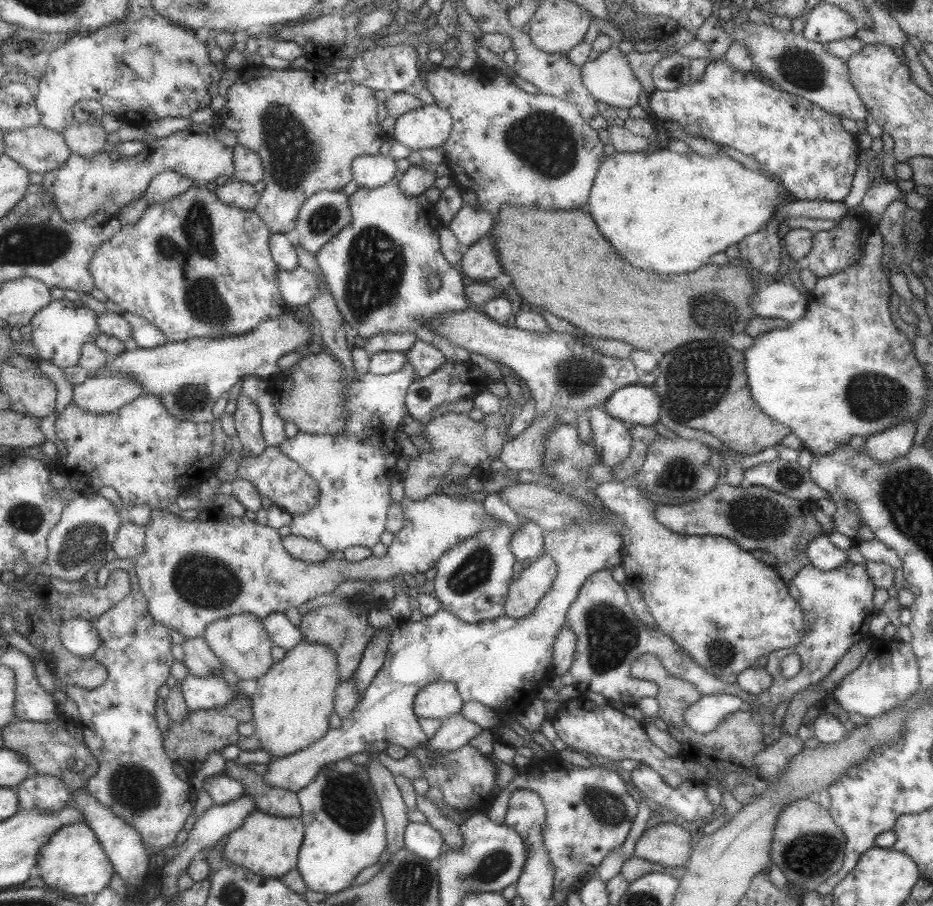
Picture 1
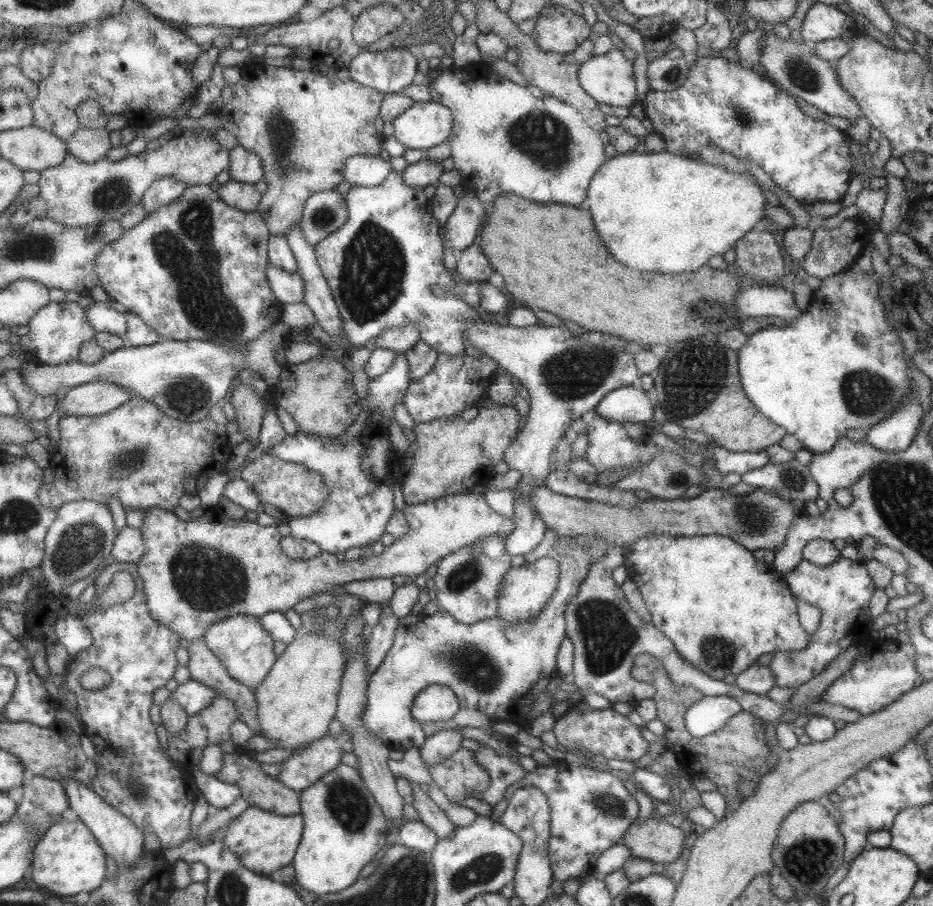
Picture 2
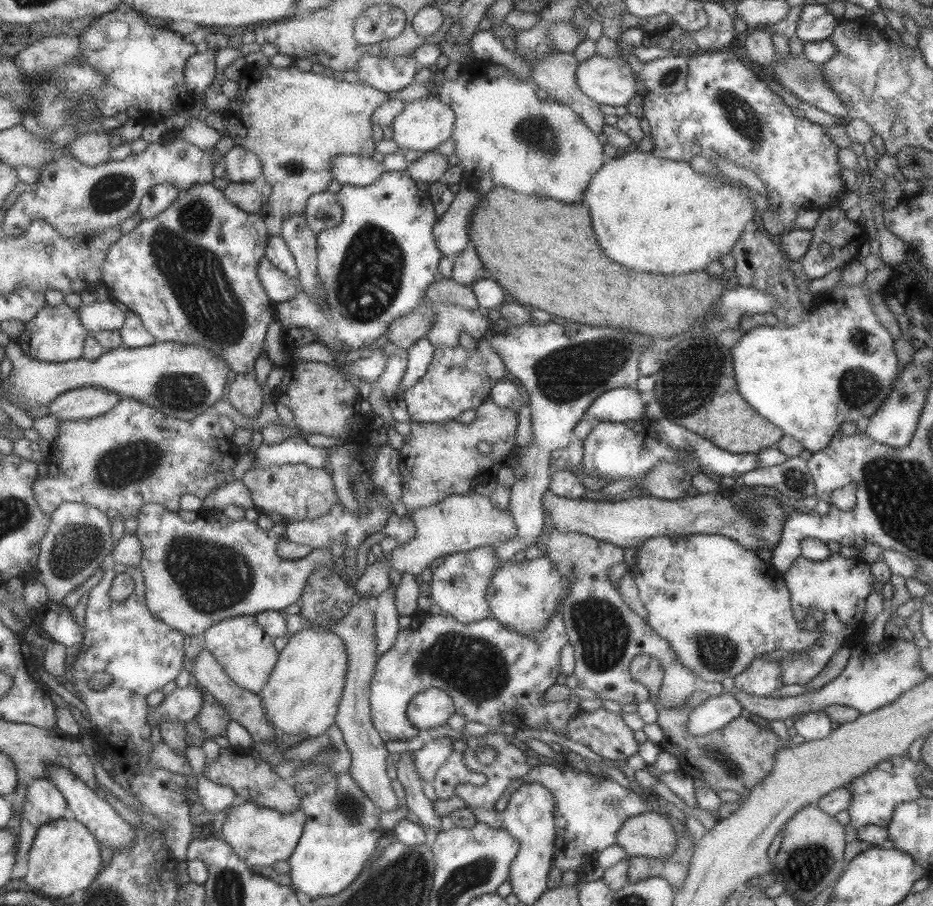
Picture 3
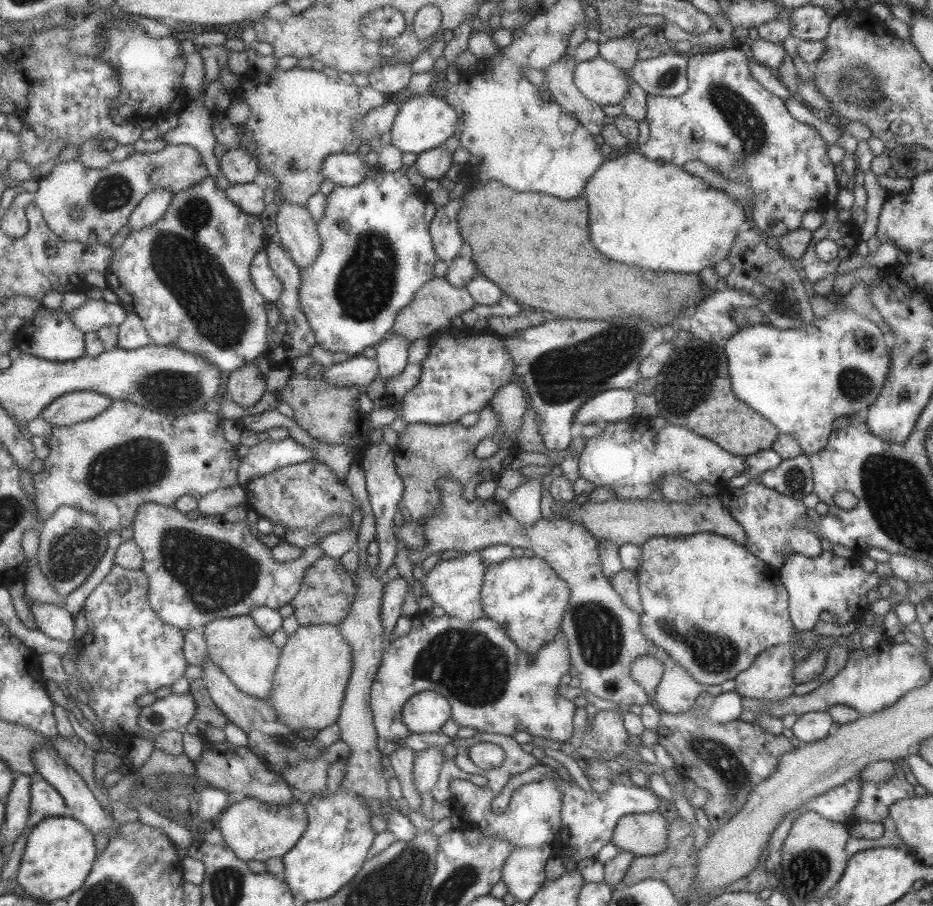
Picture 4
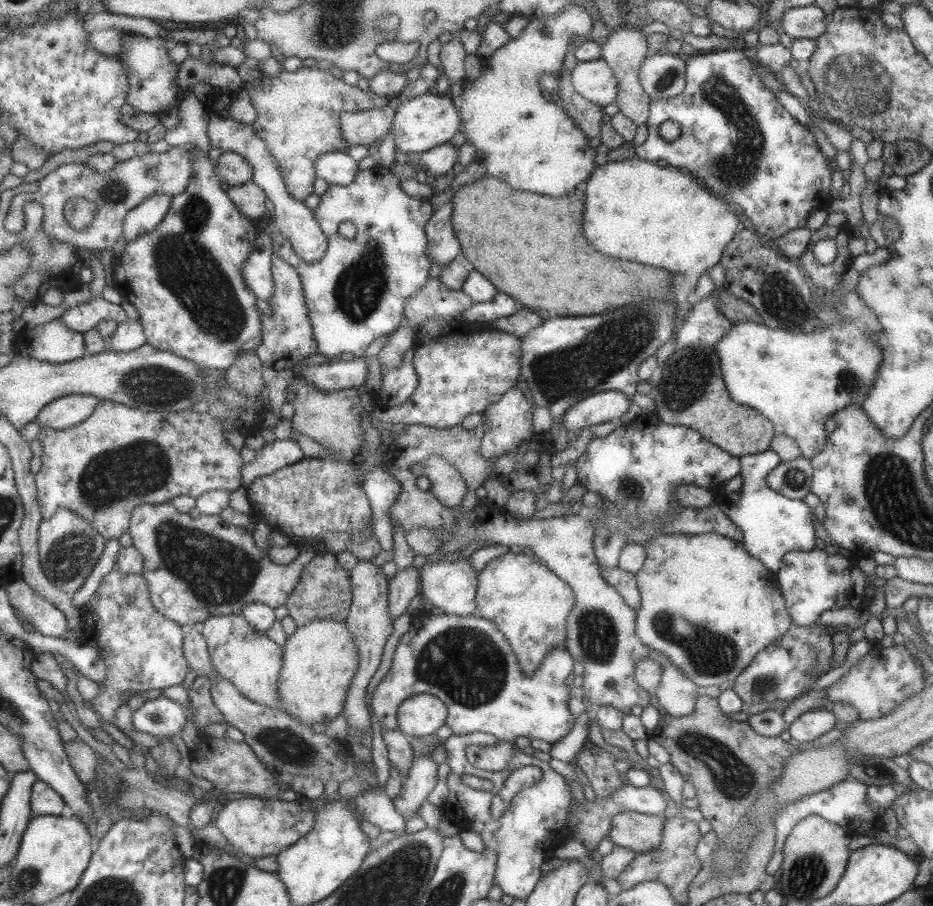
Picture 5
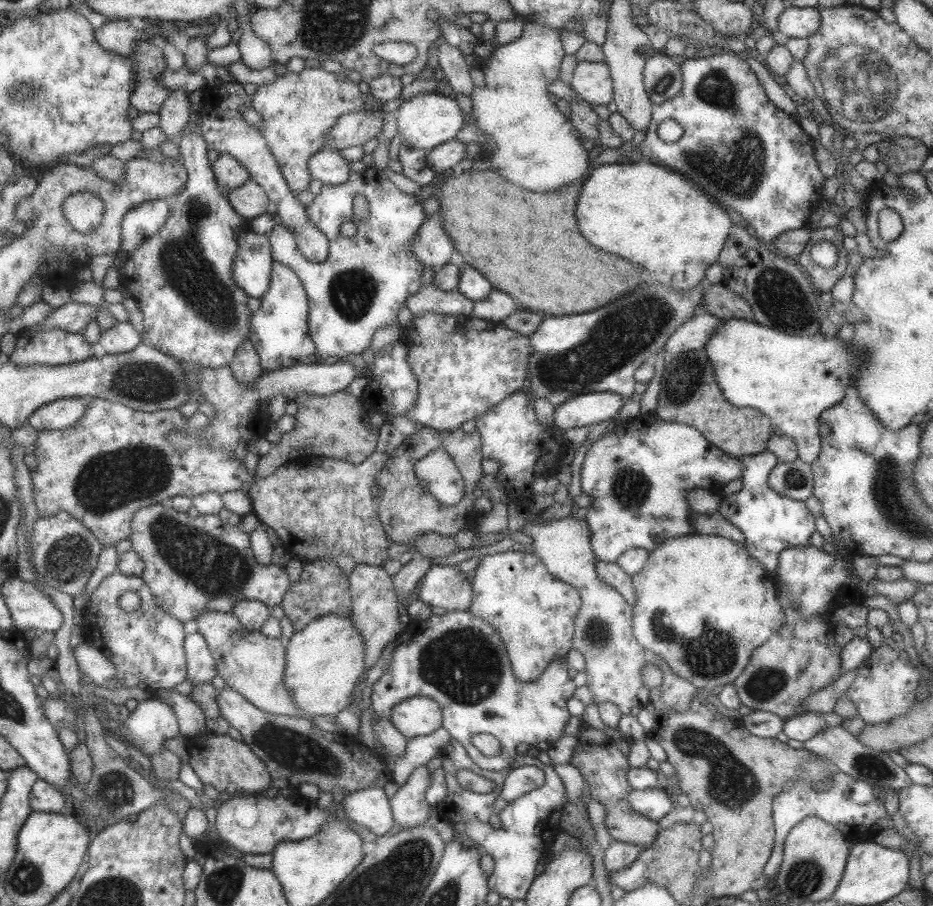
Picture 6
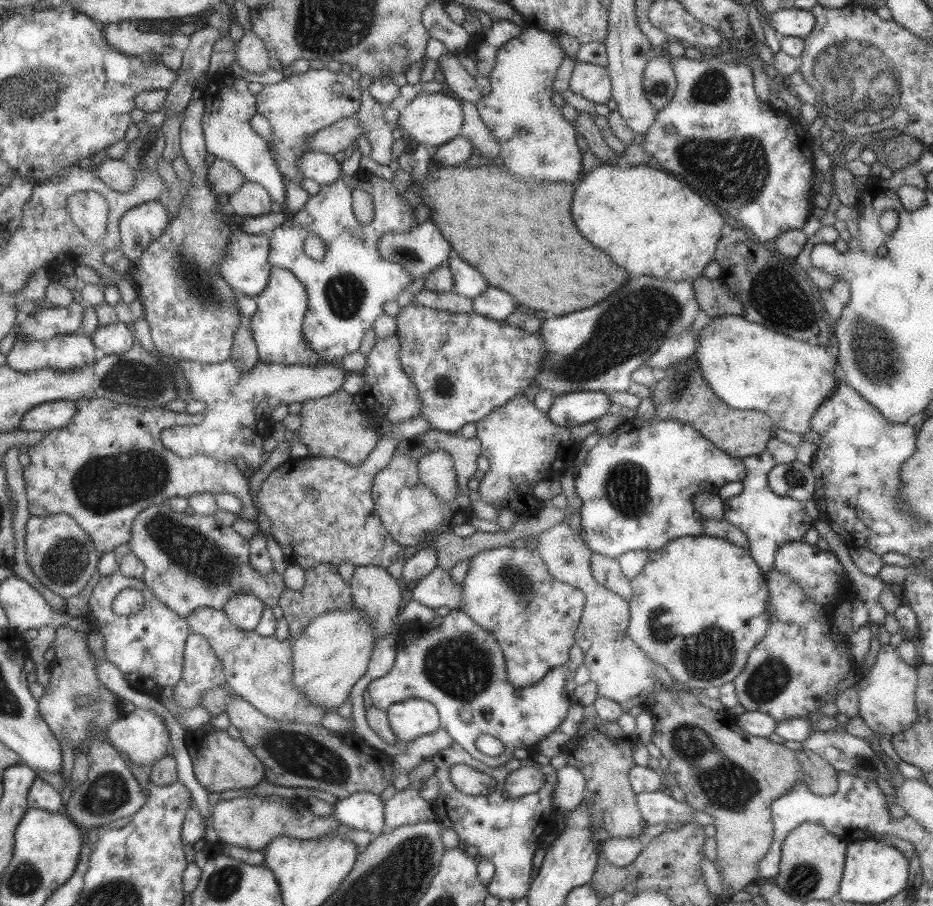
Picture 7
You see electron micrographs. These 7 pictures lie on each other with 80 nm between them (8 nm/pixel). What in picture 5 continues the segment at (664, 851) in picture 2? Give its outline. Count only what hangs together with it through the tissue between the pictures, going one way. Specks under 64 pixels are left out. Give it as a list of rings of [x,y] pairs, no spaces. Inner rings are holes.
[[[630,810],[614,814],[610,820],[608,839],[613,845],[644,853],[654,849],[662,837],[664,814],[651,816]]]

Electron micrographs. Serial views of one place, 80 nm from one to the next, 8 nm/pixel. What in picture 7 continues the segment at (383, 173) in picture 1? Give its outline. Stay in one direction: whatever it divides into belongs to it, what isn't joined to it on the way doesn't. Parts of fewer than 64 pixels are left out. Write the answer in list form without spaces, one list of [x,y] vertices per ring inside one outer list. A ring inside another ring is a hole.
[[[307,151],[296,162],[296,169],[302,178],[311,178],[317,184],[331,184],[341,176],[339,163],[331,154]]]

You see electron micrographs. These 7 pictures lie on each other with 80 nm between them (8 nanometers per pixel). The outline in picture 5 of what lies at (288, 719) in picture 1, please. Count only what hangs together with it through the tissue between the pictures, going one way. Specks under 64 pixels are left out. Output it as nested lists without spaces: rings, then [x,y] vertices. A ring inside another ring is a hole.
[[[310,620],[297,627],[282,646],[282,667],[277,682],[281,708],[310,725],[331,722],[343,710],[349,684],[357,669],[357,647],[345,622]]]

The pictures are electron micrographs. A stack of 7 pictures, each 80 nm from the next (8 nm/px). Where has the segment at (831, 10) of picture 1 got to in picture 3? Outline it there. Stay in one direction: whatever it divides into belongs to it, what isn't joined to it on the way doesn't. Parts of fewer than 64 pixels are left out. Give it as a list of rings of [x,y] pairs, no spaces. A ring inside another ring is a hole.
[[[804,4],[796,21],[794,36],[804,42],[815,42],[829,38],[837,20],[823,4]]]

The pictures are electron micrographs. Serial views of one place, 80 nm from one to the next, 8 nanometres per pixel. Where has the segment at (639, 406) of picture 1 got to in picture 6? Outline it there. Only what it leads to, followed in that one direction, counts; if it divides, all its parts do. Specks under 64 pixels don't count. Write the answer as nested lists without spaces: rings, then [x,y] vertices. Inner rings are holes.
[[[614,392],[577,395],[554,408],[553,424],[562,432],[567,428],[591,427],[605,420],[614,420],[623,403],[621,395]]]

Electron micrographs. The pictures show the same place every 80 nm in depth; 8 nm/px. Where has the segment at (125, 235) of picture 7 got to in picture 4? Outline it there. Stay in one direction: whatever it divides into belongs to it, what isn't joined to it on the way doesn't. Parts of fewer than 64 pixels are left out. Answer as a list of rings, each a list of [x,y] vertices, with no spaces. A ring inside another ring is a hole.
[[[156,188],[147,192],[131,211],[126,223],[130,232],[137,232],[146,226],[151,226],[155,220],[166,214],[166,208],[173,195],[172,192],[164,188]]]

